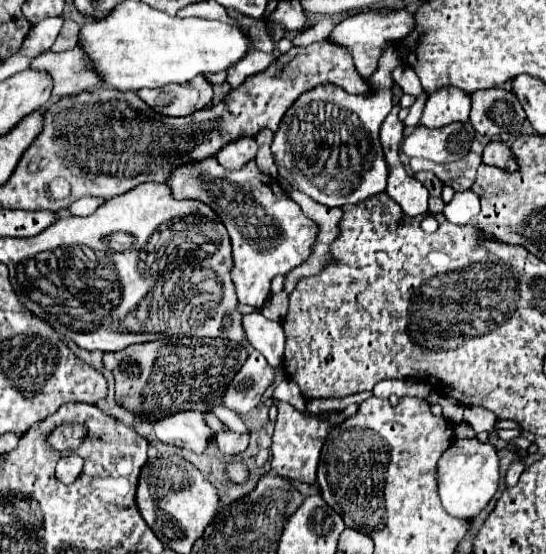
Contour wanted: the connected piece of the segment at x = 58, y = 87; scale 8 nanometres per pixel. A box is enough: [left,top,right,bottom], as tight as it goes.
[31,44,101,98]

